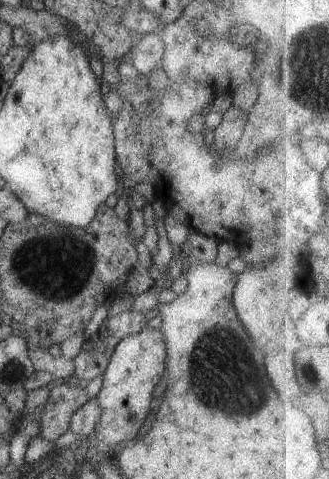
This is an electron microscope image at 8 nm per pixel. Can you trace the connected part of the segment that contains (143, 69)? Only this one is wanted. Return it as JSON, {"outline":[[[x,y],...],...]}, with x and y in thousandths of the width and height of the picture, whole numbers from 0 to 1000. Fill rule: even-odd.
{"outline":[[[438,69],[407,84],[392,111],[392,127],[413,140],[413,146],[450,159],[492,136],[498,90],[483,69]]]}

